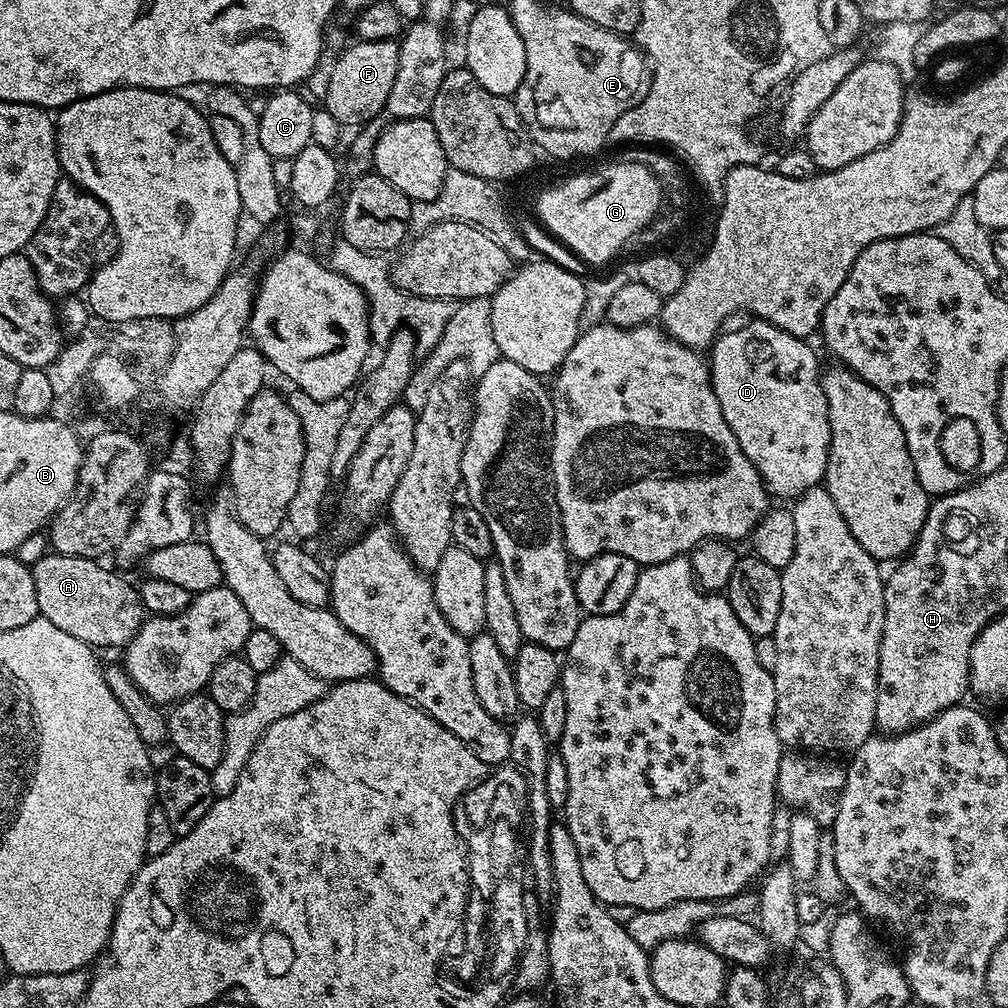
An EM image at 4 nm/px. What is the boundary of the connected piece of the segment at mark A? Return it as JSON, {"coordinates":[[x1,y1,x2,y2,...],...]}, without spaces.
{"coordinates":[[54,551,47,555,30,564,40,616,54,622,58,630,66,630,66,634,74,634,74,638,92,645,93,649,120,650,127,646,146,619,139,587,123,580,119,571,103,568,100,560]]}

